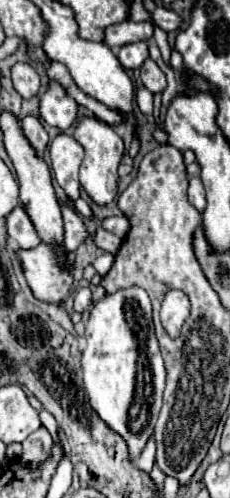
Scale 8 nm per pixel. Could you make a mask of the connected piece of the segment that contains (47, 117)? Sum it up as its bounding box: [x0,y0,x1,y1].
[39,80,77,132]

